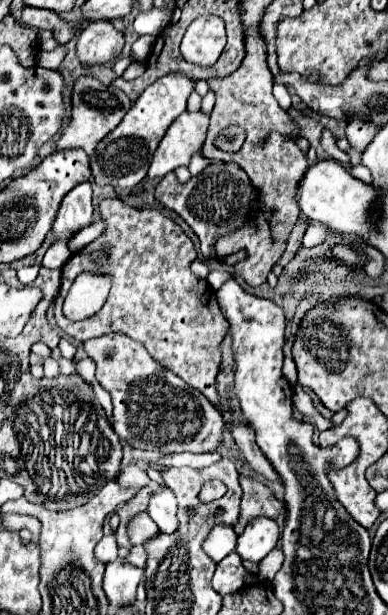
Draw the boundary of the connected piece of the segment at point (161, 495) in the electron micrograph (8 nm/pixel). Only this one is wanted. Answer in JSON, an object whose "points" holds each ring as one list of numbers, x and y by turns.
{"points":[[157,485,157,489,151,493,147,513,163,533,173,533,177,529,177,501,167,485]]}

